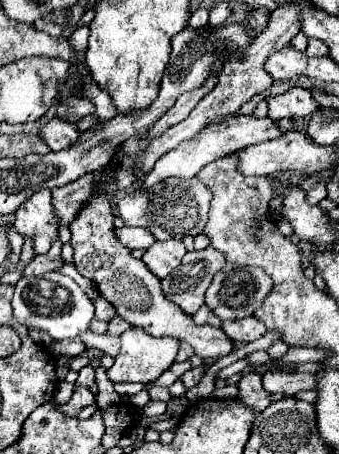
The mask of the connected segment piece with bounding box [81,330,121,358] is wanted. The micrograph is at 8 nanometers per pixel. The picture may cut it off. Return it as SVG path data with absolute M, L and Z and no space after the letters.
M83 332L81 334L81 340L85 342L87 348L99 348L103 350L105 354L109 356L117 356L117 350L119 350L119 344L121 344L121 336L111 336L111 334L95 334L95 332Z

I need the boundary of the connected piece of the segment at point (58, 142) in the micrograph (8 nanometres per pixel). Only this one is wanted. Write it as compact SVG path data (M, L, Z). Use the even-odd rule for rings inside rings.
M47 120L39 128L39 138L51 148L51 150L63 150L69 148L79 136L79 130L75 124L67 124L65 120Z

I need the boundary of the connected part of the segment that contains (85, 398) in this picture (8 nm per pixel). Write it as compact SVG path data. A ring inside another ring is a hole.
M80 386L73 392L73 398L69 404L59 406L59 412L67 416L75 416L83 406L91 406L91 404L95 404L95 394L87 386Z

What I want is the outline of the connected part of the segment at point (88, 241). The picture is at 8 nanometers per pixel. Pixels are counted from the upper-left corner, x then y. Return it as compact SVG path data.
M111 166L95 172L97 180L97 192L83 204L75 220L71 222L71 246L75 250L75 266L79 274L95 282L101 296L109 300L117 308L117 316L127 320L129 324L143 328L147 334L161 338L177 338L181 342L187 342L193 346L195 354L203 360L207 358L221 358L227 356L233 350L233 342L225 336L221 328L213 326L197 326L189 314L185 314L177 304L167 300L161 292L159 278L149 272L149 268L131 256L131 250L123 244L119 244L119 238L115 236L115 194L117 194L117 182L115 172Z

